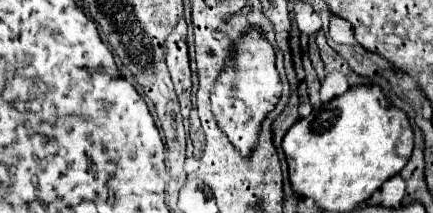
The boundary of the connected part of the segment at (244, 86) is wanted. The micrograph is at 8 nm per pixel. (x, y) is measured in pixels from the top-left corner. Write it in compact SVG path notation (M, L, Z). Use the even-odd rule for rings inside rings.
M252 26L242 42L234 46L224 70L218 74L214 82L214 90L210 94L212 114L220 126L220 130L230 138L230 144L238 148L240 154L250 154L254 144L258 142L260 126L264 118L276 108L280 100L282 84L278 70L274 66L274 48L266 40L260 26Z

